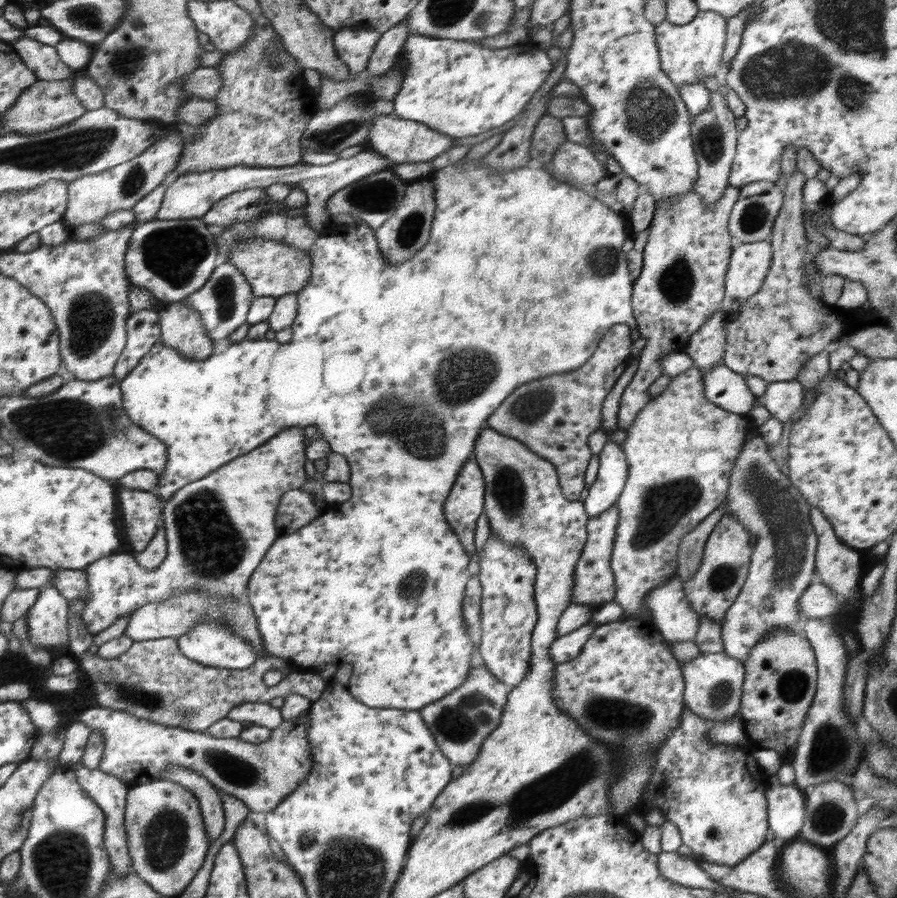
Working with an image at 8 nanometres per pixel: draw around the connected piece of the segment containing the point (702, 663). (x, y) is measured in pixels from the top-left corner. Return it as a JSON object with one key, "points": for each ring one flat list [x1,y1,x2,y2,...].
{"points":[[700,653,687,663,679,664,685,682,685,706,708,722,721,723,739,714,745,666,740,659,722,653]]}

